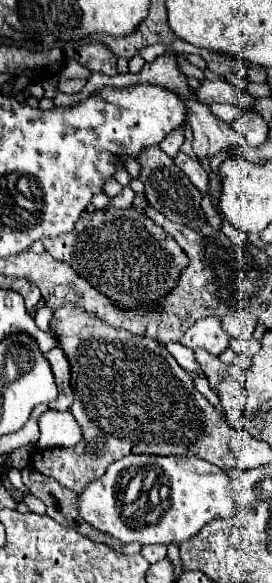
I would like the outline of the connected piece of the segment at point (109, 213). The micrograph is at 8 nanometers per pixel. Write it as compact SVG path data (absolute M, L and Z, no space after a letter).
M106 207L102 211L94 213L82 213L82 217L74 223L74 229L70 233L64 233L62 237L42 239L44 249L58 261L66 261L72 265L86 281L90 281L94 287L104 291L112 301L118 301L126 307L144 307L152 301L158 301L166 291L170 291L180 275L180 271L188 265L188 257L182 249L178 249L176 241L172 241L146 213L130 207L130 209L114 209Z

